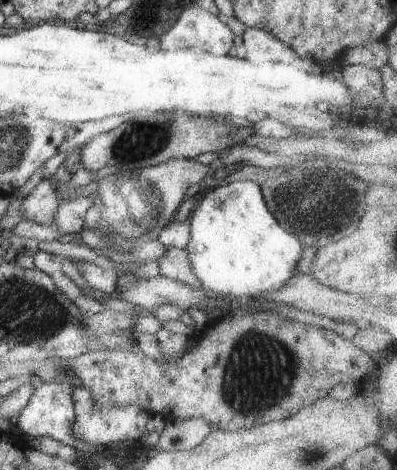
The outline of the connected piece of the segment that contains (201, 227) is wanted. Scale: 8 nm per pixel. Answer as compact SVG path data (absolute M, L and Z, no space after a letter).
M239 180L211 188L203 196L197 196L187 222L190 238L184 248L187 249L191 271L205 290L253 298L259 292L280 288L285 281L298 274L294 268L303 246L295 236L279 228L263 201L259 183Z

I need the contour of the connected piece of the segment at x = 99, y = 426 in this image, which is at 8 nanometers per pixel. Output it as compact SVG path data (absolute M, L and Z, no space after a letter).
M84 387L73 388L72 404L75 411L72 432L83 443L106 448L110 444L115 444L115 442L123 444L139 443L145 436L144 431L148 415L144 411L138 410L135 404L125 407L112 407L100 413L94 410L89 390Z

